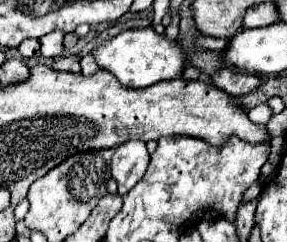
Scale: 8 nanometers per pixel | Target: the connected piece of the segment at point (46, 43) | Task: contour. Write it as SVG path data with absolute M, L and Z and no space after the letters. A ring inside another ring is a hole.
M54 30L54 32L50 32L50 34L46 34L42 40L40 40L40 44L42 44L42 56L44 58L54 58L54 56L58 56L60 52L62 52L62 38L64 38L64 32L60 32L60 30Z

